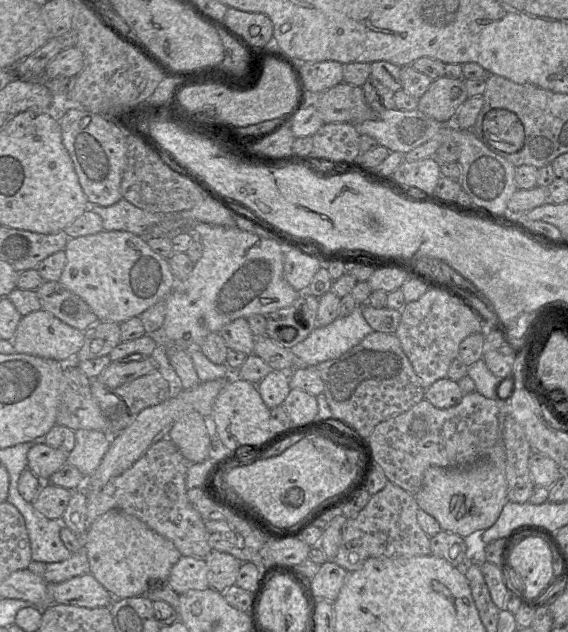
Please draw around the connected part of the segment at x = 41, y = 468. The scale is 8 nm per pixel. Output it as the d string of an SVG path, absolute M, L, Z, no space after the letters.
M40 441L27 454L27 468L40 480L47 482L52 474L67 463L68 454Z

